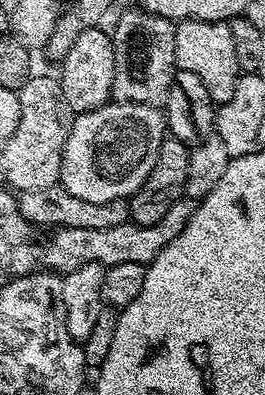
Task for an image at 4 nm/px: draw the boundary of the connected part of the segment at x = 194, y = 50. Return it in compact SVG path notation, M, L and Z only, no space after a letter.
M181 20L175 24L175 67L178 71L201 78L209 98L216 106L229 102L241 75L237 62L237 46L233 46L233 30L227 22Z

